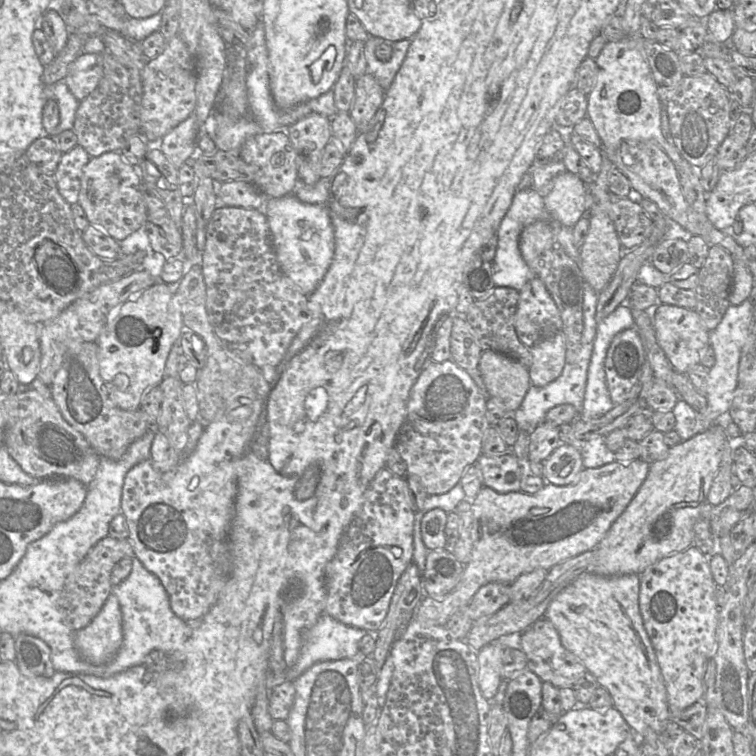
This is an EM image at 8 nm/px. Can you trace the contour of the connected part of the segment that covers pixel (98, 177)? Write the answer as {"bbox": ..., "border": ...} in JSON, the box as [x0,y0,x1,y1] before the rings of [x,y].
{"bbox":[78,152,148,242],"border":[[[105,152],[90,157],[83,168],[78,203],[91,225],[102,229],[118,242],[144,227],[148,215],[141,175],[124,160],[120,152]]]}

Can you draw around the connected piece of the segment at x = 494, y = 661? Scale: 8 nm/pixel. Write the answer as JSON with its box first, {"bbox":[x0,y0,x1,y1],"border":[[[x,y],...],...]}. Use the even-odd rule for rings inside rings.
{"bbox":[476,635,519,700],"border":[[[519,635],[502,636],[476,652],[479,663],[478,685],[487,700],[496,695],[503,680],[501,667],[504,651],[506,648],[519,648]]]}

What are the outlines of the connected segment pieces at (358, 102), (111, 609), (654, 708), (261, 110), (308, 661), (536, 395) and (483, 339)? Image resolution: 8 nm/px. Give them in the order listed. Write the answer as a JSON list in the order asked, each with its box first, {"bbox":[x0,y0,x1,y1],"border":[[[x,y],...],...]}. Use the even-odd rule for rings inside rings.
[{"bbox":[349,73,384,132],"border":[[[369,73],[356,79],[355,96],[349,114],[358,132],[365,129],[372,121],[384,97],[384,89]]]},{"bbox":[74,592,122,665],"border":[[[112,592],[90,624],[75,632],[74,644],[85,661],[103,665],[115,658],[122,640],[122,612],[119,601]]]},{"bbox":[544,572,670,738],"border":[[[584,572],[556,595],[556,597],[549,604],[544,617],[547,618],[556,628],[557,632],[559,633],[562,645],[567,650],[575,654],[582,661],[586,667],[586,670],[595,677],[599,686],[602,686],[610,693],[613,700],[613,707],[621,713],[637,737],[643,738],[644,734],[646,733],[662,733],[668,721],[670,721],[670,710],[664,679],[640,613],[639,592],[640,576],[637,574],[602,576],[592,572]]]},{"bbox":[245,22,338,133],"border":[[[262,22],[258,23],[251,31],[248,48],[246,49],[245,59],[247,63],[246,81],[249,86],[249,105],[251,117],[261,127],[263,133],[272,133],[278,130],[286,130],[301,118],[311,113],[317,113],[331,119],[338,111],[334,104],[334,93],[330,90],[315,99],[308,100],[296,105],[288,110],[280,110],[276,107],[269,85],[269,61],[265,41],[265,31]],[[260,25],[260,29],[259,29]],[[251,35],[255,39],[256,46],[251,45]]]},{"bbox":[285,614,366,681],"border":[[[322,614],[303,634],[298,658],[285,673],[286,681],[293,681],[312,665],[322,661],[361,657],[359,642],[366,630],[345,625]]]},{"bbox":[512,282,598,434],"border":[[[585,282],[585,291],[583,298],[583,333],[582,339],[577,350],[566,351],[565,365],[560,376],[544,387],[536,387],[531,385],[528,389],[522,404],[515,410],[512,417],[515,419],[518,429],[531,434],[536,427],[545,420],[547,412],[561,404],[571,404],[580,413],[583,408],[584,396],[587,383],[588,367],[593,351],[594,341],[596,337],[597,322],[595,319],[596,305],[598,300],[598,292],[596,292],[587,282]]]},{"bbox":[464,286,532,369],"border":[[[498,286],[486,298],[474,300],[464,318],[473,328],[476,341],[483,351],[494,350],[505,354],[529,369],[532,364],[531,347],[527,347],[520,341],[514,326],[518,300],[518,290],[511,287]]]}]

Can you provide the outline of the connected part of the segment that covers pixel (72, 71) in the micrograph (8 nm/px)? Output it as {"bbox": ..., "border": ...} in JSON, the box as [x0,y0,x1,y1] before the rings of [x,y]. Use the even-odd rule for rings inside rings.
{"bbox":[64,53,102,101],"border":[[[82,53],[69,65],[64,82],[73,96],[81,101],[96,89],[102,77],[102,54]]]}

